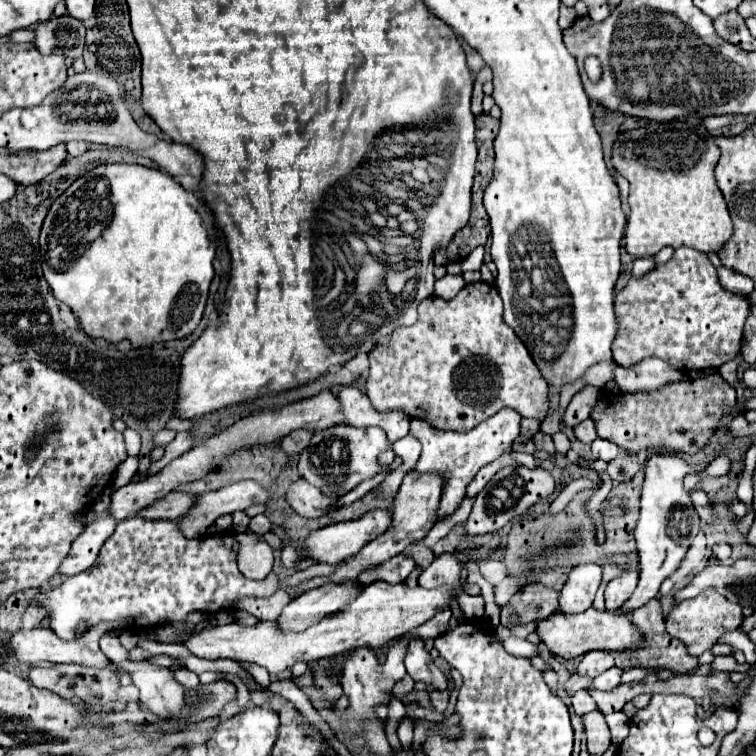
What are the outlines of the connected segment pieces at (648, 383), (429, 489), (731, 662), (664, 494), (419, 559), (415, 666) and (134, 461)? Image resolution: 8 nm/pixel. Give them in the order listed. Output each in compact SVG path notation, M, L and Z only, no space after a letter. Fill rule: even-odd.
M644 359L636 367L614 367L612 381L624 393L640 393L654 391L670 381L682 381L684 373L676 367L668 367L662 359Z
M408 473L400 485L400 491L394 499L394 515L392 515L392 527L372 539L372 543L364 545L362 551L358 551L354 557L350 557L348 561L344 561L340 567L336 567L336 571L332 575L326 575L326 577L312 577L312 579L306 579L302 581L298 587L290 589L288 595L292 599L300 597L300 593L306 593L306 591L312 591L316 587L322 587L324 583L344 583L344 579L356 579L362 571L366 569L372 569L376 565L382 565L384 561L392 559L394 555L398 555L402 549L406 549L408 545L420 541L426 537L426 533L432 529L432 525L436 523L436 509L438 509L438 501L440 501L440 493L442 493L442 485L444 485L444 479L440 479L440 475L434 475L434 473Z
M717 656L711 664L711 672L709 674L714 674L716 672L722 671L725 673L732 672L747 672L750 668L748 663L740 664L732 656Z
M652 453L644 467L644 487L642 487L642 509L640 519L636 525L636 543L639 555L639 581L632 597L624 603L622 613L632 613L636 607L642 607L650 599L658 595L658 589L664 579L668 579L682 563L690 539L698 533L698 513L692 507L690 495L682 487L682 479L688 473L705 470L713 458L705 460L699 465L688 463L682 457L666 455L666 453Z
M414 545L414 547L412 547L412 557L414 557L416 565L419 566L420 571L422 571L422 569L428 567L428 563L432 563L434 551L428 549L428 547L424 547L424 545Z
M412 639L408 643L408 649L406 649L406 657L404 657L404 665L406 665L406 671L408 675L414 677L414 681L424 681L426 685L436 685L436 687L442 687L446 689L446 677L444 673L434 665L430 653L426 651L424 647L424 641L420 639Z
M128 457L120 467L117 467L112 477L112 491L127 485L138 472L138 457Z

